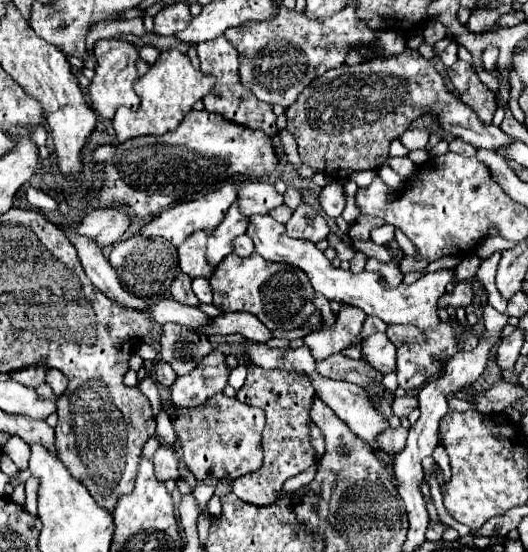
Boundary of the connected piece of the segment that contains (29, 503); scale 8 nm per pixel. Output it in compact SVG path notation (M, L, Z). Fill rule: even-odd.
M28 478L26 480L26 502L24 502L24 506L26 506L26 510L30 512L30 514L36 514L36 490L38 490L38 486L36 486L38 482L34 480L34 478Z

